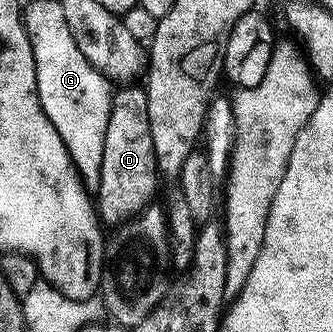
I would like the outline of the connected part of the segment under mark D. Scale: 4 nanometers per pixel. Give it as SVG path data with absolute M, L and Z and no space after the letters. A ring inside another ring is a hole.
M123 84L111 95L109 124L105 124L105 152L101 152L101 176L93 201L100 223L115 228L131 221L152 205L161 175L155 159L153 132L149 132L149 100L139 84Z

